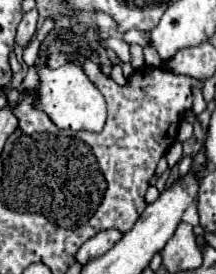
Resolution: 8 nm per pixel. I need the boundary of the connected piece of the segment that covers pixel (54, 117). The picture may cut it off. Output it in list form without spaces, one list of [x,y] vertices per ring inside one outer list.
[[[39,55],[35,61],[35,69],[39,75],[39,85],[35,89],[21,89],[19,95],[29,95],[33,97],[33,107],[39,111],[45,111],[49,119],[61,127],[61,129],[71,129],[71,131],[101,131],[107,119],[107,107],[105,107],[105,97],[101,91],[95,87],[95,83],[87,77],[83,65],[77,59],[69,59],[65,65],[51,69],[47,65],[49,55]]]

